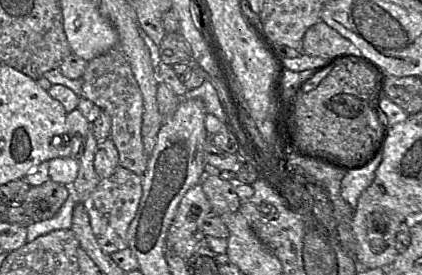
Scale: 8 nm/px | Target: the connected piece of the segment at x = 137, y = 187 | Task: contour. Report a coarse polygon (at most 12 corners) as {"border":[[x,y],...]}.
{"border":[[118,166],[83,202],[106,254],[128,248],[142,177]]}

